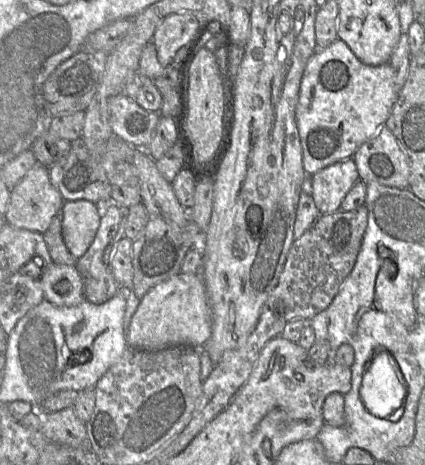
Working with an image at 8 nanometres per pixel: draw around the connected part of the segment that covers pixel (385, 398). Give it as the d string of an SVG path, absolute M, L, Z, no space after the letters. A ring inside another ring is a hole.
M380 350L373 357L369 367L363 374L360 398L369 413L379 418L388 418L401 409L405 401L404 380L401 381L391 365L391 354Z

